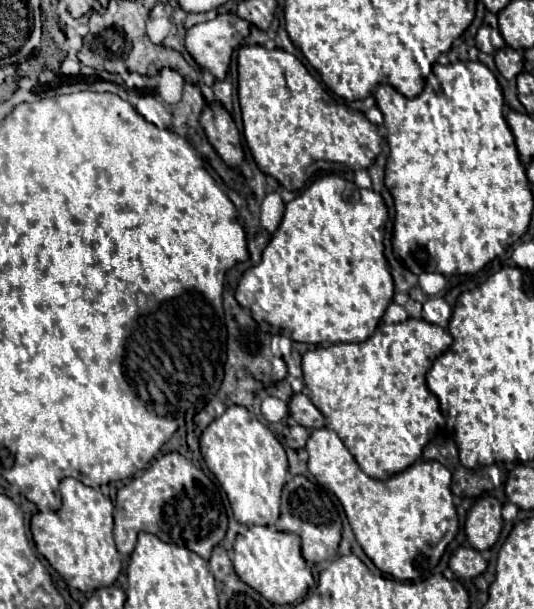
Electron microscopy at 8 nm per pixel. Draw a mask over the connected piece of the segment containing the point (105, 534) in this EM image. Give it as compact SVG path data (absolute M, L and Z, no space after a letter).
M75 478L61 480L59 492L63 498L63 506L59 510L51 514L37 512L31 518L31 534L37 552L47 558L69 588L91 592L113 586L121 572L121 560L113 537L112 501Z

